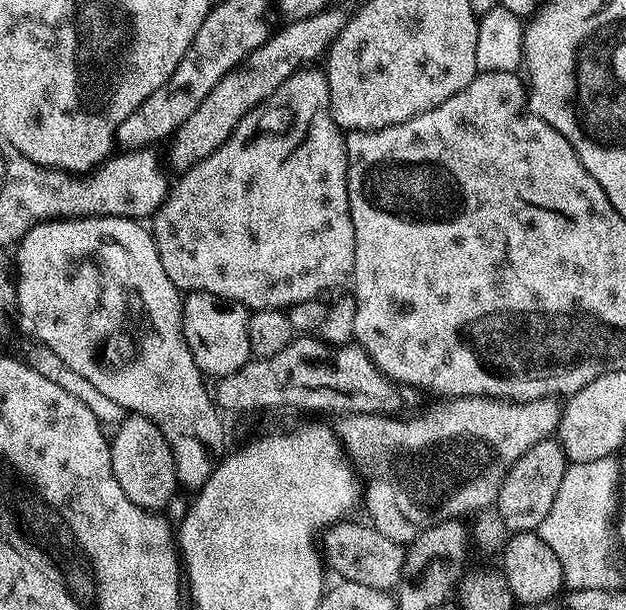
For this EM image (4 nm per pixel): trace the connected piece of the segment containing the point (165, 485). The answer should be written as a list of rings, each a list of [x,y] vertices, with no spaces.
[[[132,414],[126,415],[125,421],[116,425],[114,432],[117,433],[111,436],[109,449],[115,482],[123,486],[123,494],[127,494],[127,498],[131,498],[135,506],[156,513],[165,510],[173,496],[179,492],[177,471],[167,438],[163,438],[155,422]]]

